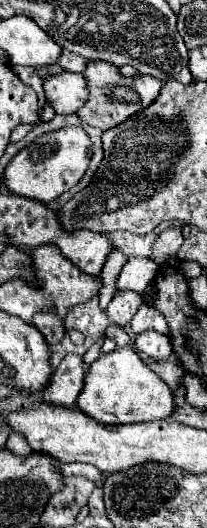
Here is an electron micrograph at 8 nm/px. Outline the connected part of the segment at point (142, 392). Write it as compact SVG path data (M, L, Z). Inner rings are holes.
M125 347L101 355L89 367L77 407L105 425L119 425L167 419L175 409L175 401L169 385L157 379L157 375L137 357L135 351Z

